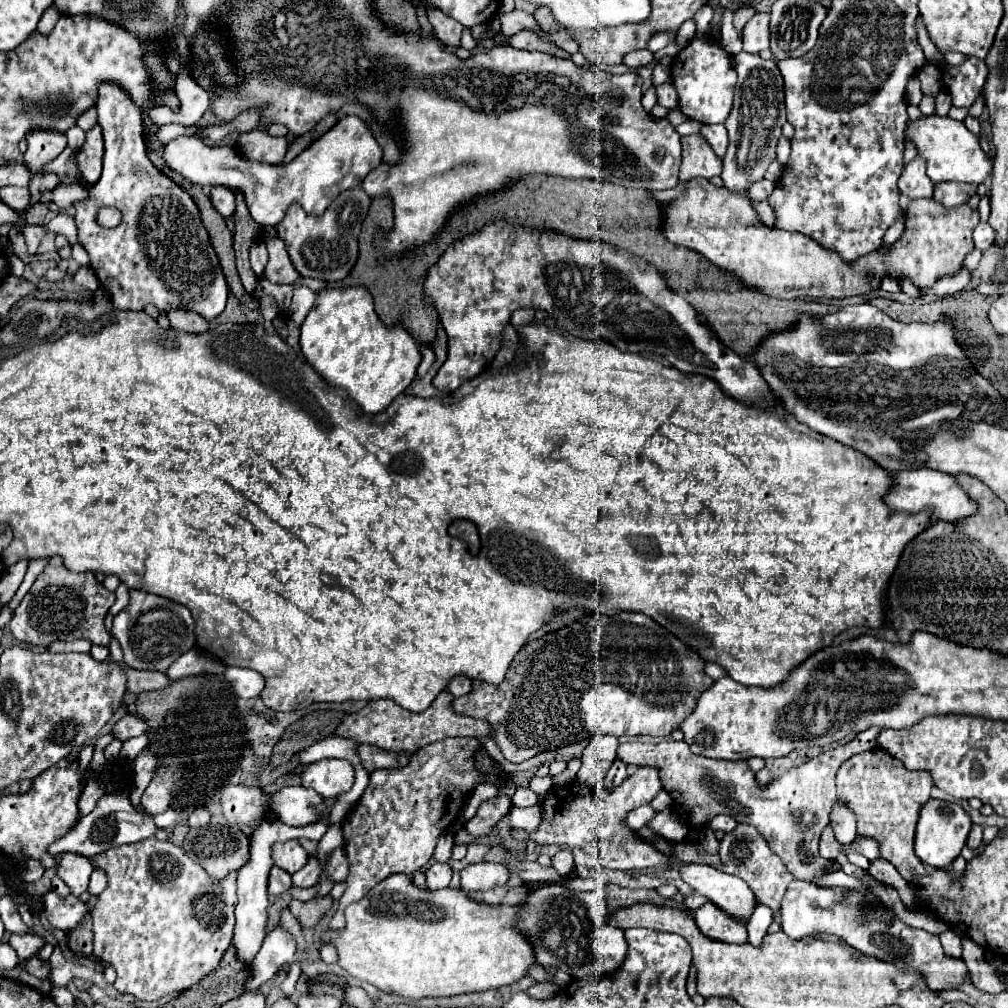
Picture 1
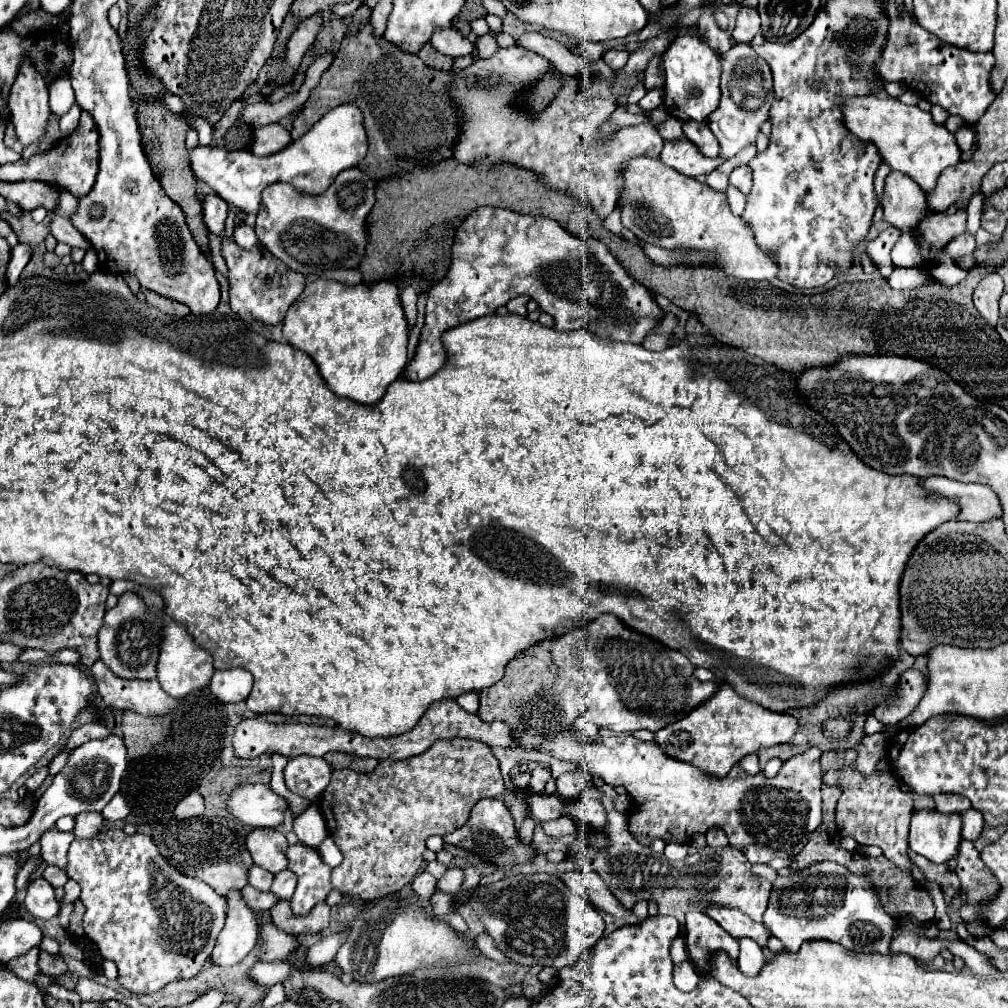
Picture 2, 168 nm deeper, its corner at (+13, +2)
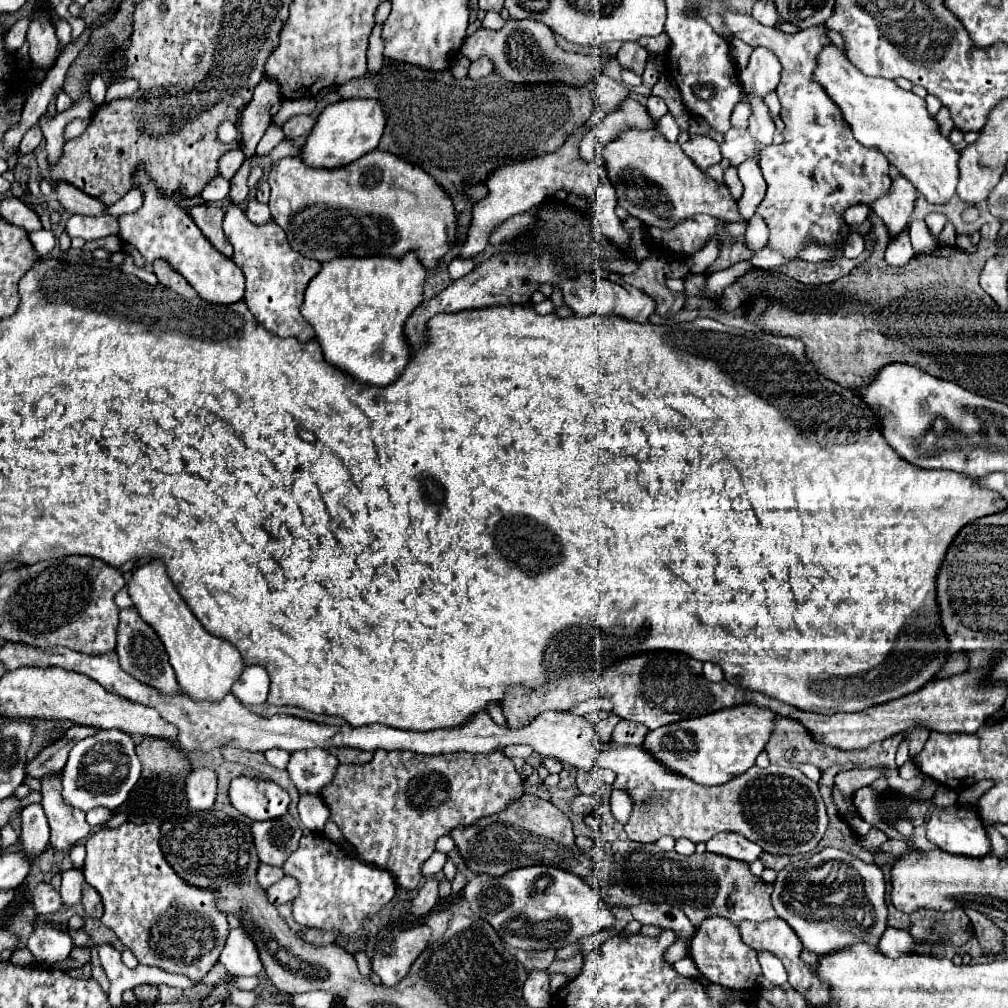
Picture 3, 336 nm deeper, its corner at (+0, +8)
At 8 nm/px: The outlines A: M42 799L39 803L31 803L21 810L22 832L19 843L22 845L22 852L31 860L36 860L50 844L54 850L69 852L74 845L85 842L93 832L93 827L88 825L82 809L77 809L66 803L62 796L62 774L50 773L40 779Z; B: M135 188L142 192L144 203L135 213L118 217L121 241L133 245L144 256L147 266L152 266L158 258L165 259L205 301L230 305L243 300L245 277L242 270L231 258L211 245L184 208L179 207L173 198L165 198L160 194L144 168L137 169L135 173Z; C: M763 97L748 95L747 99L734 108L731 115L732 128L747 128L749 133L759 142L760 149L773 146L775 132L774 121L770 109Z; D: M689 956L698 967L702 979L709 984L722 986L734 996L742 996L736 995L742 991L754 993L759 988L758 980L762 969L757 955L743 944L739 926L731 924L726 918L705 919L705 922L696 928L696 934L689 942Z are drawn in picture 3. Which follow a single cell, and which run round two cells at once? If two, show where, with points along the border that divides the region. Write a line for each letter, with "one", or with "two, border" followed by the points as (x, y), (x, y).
A: two, border (39, 802), (49, 825), (49, 841)
B: one
C: two, border (747, 98), (750, 107), (747, 128)
D: one

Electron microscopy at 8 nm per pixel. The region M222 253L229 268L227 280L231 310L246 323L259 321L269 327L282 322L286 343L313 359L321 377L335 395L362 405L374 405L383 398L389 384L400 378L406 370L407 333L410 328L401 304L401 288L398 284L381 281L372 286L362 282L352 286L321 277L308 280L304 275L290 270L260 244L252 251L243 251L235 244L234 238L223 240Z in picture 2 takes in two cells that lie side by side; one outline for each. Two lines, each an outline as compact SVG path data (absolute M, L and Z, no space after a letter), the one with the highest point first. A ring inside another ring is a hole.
M225 238L222 253L229 268L229 303L238 318L242 318L246 323L259 321L268 327L283 322L287 310L299 298L308 279L290 270L260 244L252 251L243 251L235 244L234 238Z
M321 277L309 279L299 298L285 314L283 337L291 347L307 353L313 359L321 377L335 395L362 405L374 405L408 365L407 333L410 328L401 304L400 290L398 284L389 281L372 286L361 282L352 286Z

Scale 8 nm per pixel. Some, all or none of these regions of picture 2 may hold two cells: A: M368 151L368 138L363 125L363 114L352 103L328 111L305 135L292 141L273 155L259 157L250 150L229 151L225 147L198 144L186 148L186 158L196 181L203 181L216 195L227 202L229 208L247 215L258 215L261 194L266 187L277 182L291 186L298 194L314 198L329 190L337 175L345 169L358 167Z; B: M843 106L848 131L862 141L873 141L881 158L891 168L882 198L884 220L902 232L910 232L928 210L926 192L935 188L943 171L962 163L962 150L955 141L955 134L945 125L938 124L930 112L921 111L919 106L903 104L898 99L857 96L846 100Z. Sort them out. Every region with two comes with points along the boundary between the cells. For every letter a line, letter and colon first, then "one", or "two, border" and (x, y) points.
A: one
B: two, border (891, 170), (901, 170), (908, 174), (925, 192)

